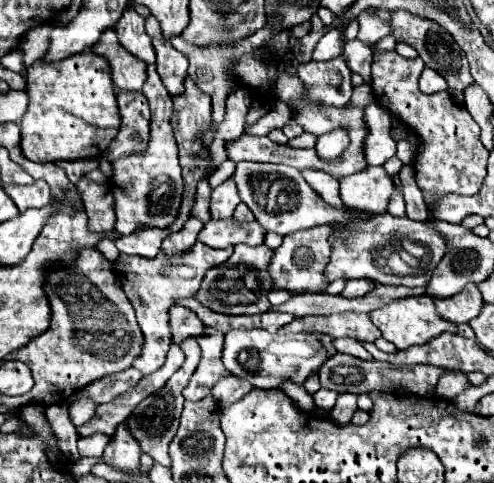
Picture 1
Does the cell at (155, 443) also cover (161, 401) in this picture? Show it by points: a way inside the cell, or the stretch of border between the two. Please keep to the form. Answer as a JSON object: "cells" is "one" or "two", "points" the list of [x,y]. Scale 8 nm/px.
{"cells":"one","points":[[158,422]]}

